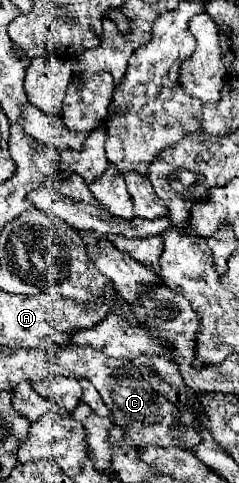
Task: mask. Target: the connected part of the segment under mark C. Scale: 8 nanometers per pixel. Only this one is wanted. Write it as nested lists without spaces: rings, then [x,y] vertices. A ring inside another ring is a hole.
[[[55,332],[51,338],[47,336],[39,348],[51,354],[51,372],[67,378],[87,378],[99,392],[105,406],[111,410],[111,420],[115,426],[121,426],[125,430],[125,436],[131,438],[137,446],[183,446],[183,448],[195,448],[201,442],[201,436],[195,430],[185,430],[179,440],[173,440],[173,426],[177,426],[179,410],[173,406],[167,398],[157,394],[151,384],[145,380],[141,370],[133,366],[129,360],[119,360],[105,356],[103,352],[97,352],[93,348],[69,348],[73,340],[73,332]]]

